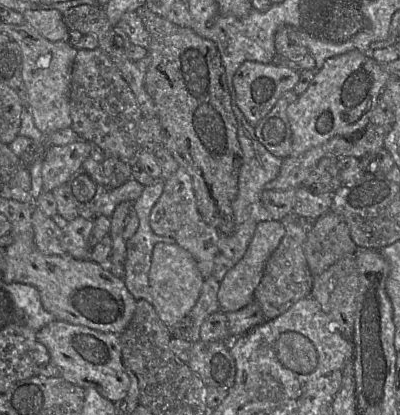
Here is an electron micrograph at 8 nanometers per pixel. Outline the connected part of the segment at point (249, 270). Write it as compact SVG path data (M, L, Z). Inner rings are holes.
M271 219L257 224L245 254L229 271L227 271L220 284L217 299L221 312L229 313L238 311L252 301L255 301L254 291L261 281L266 263L280 244L285 232L285 226L282 221L279 220Z

